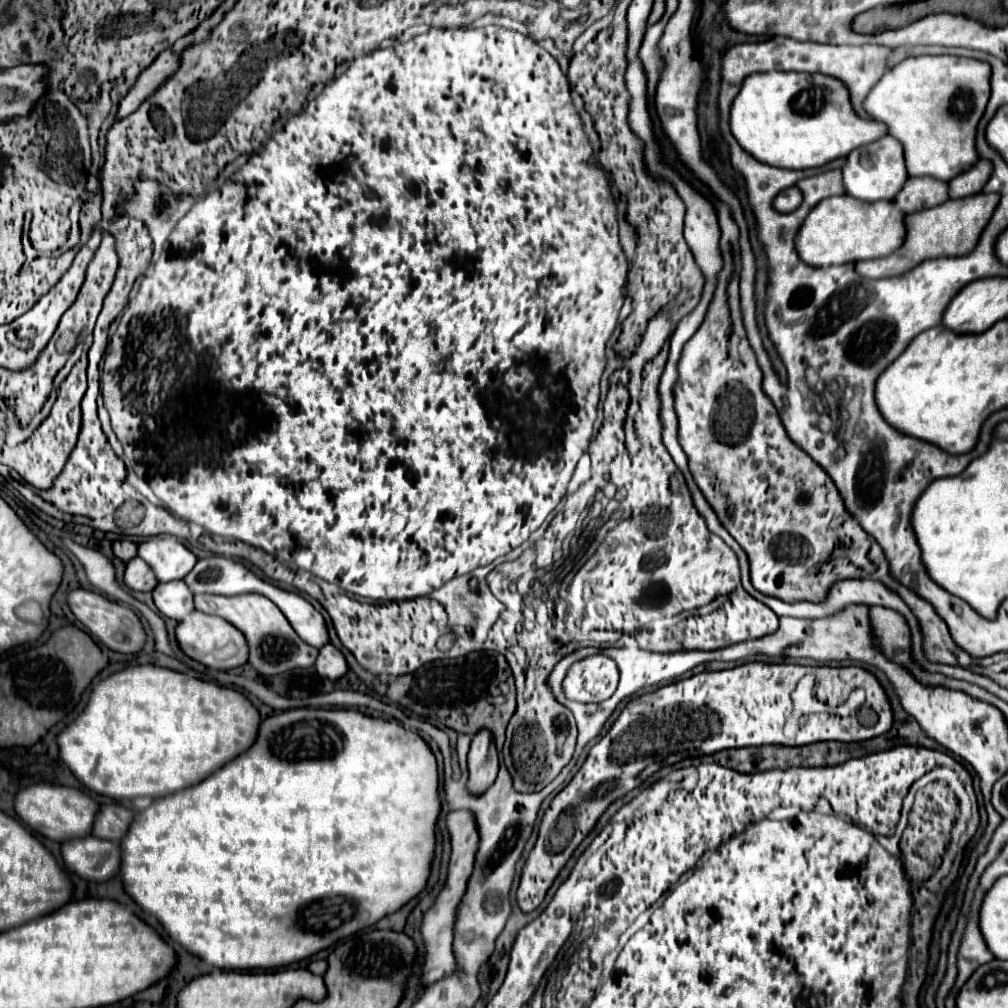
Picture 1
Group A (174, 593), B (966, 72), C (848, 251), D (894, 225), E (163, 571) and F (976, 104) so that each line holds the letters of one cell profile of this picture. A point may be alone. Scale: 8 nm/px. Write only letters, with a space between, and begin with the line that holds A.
A
B F
C D
E

